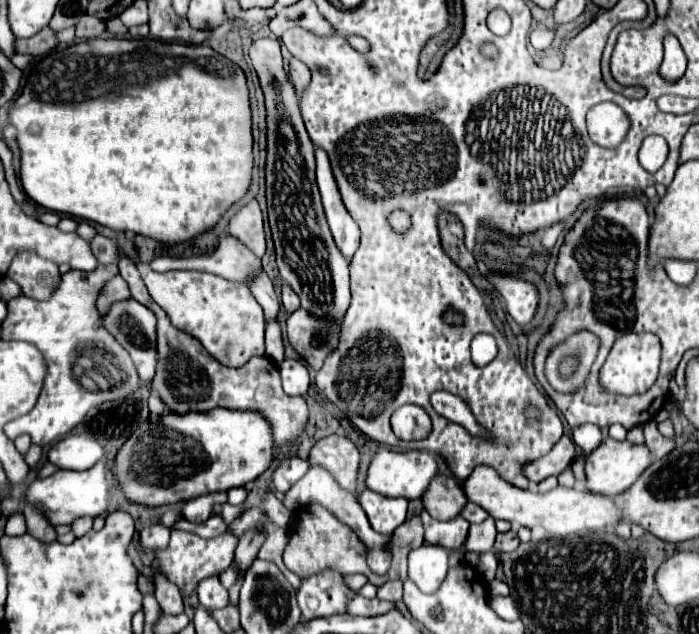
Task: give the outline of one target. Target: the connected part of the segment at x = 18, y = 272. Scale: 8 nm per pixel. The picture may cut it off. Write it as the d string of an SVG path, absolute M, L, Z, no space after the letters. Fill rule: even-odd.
M33 251L17 253L17 259L13 259L7 275L19 283L23 295L31 299L47 299L61 279L57 265L45 261L43 257L37 257Z

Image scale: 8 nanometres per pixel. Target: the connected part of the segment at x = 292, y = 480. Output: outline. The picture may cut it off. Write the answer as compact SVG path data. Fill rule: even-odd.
M285 459L279 463L273 473L273 485L278 492L287 493L309 469L309 461L307 459Z

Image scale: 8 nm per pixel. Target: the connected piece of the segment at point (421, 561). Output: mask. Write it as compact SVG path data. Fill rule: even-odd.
M423 543L419 549L409 553L409 579L423 593L433 593L439 589L449 569L449 551L439 545Z

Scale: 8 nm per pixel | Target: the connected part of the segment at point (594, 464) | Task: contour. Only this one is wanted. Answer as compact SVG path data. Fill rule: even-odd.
M607 437L589 457L585 463L585 473L587 473L587 481L585 487L593 493L601 493L601 495L617 495L623 493L625 489L629 489L637 477L641 477L641 473L653 463L653 455L651 449L647 445L637 445L631 443L627 439L617 441Z

